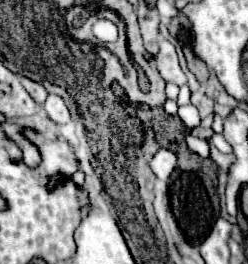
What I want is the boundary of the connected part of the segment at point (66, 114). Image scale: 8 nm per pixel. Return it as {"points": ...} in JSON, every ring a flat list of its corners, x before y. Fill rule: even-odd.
{"points":[[50,94,50,96,46,98,46,102,42,104,42,108,46,110,46,114,50,116,52,122,56,122,56,124,66,124,66,122,70,122,70,110,66,108,66,104,64,104,64,100,62,100,60,96]]}

